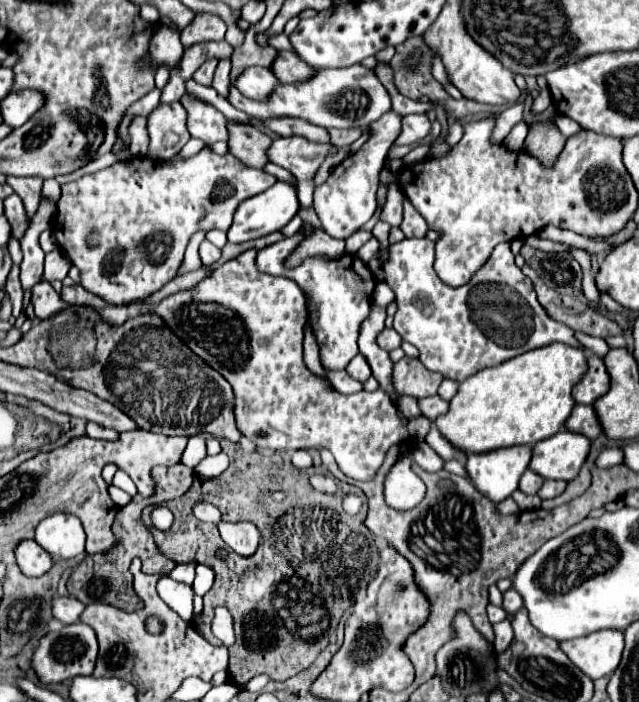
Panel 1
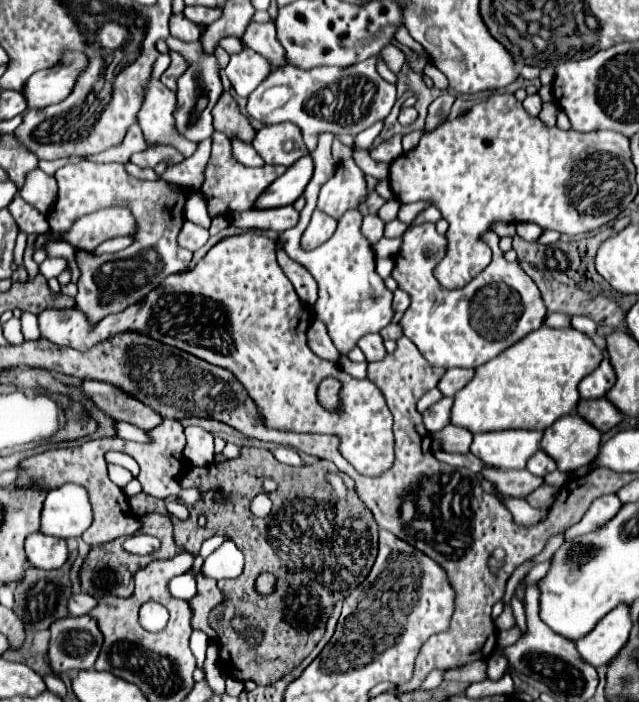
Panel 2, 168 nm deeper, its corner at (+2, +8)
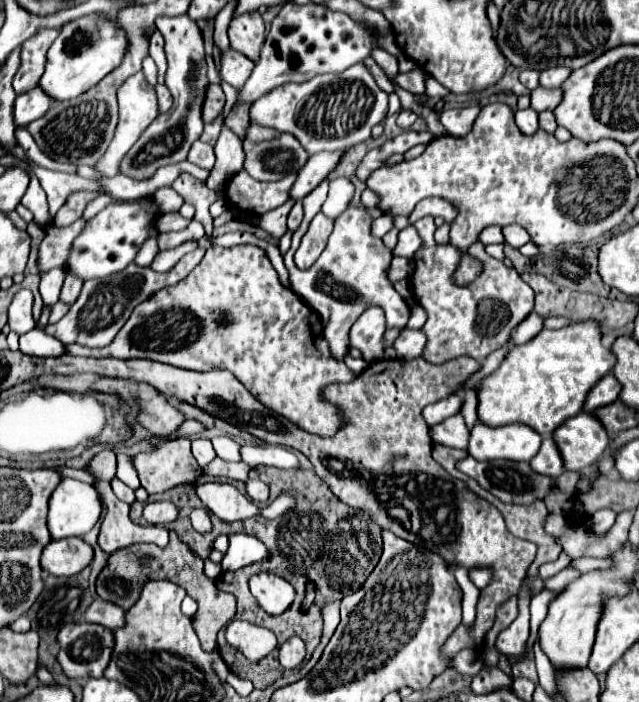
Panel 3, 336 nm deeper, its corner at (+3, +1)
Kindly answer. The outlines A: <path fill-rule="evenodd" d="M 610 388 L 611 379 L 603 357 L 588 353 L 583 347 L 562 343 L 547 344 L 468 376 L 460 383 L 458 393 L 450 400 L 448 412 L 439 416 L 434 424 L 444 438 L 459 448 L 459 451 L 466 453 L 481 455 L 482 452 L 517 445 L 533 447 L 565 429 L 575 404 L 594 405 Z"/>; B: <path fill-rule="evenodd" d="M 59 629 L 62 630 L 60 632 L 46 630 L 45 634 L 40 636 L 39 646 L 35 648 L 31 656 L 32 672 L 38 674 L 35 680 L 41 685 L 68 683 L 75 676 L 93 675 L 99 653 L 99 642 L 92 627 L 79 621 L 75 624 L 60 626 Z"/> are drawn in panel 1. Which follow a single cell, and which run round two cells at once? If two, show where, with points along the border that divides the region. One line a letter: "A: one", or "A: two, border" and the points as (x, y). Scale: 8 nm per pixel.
A: two, border (588, 353), (587, 369), (572, 387), (571, 395), (576, 403)
B: one

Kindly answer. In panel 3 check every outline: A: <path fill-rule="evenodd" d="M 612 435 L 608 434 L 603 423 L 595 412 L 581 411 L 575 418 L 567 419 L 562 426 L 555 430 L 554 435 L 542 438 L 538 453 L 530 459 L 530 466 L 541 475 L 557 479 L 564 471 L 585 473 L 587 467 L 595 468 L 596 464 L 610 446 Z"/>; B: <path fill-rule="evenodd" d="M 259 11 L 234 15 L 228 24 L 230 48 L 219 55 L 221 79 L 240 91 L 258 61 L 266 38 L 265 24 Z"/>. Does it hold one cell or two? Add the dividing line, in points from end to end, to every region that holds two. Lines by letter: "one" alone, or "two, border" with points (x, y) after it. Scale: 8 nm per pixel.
A: two, border (552, 435), (562, 456), (562, 465), (566, 470)
B: two, border (230, 48), (232, 47), (245, 54), (254, 62)

